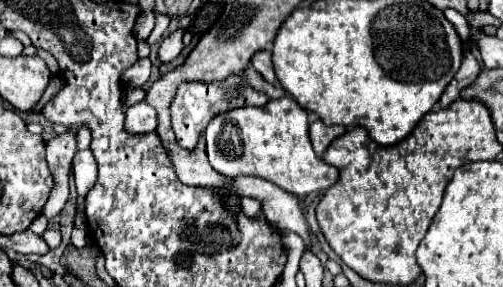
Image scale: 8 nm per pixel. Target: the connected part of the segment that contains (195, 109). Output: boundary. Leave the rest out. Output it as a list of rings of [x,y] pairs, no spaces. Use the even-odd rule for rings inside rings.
[[[242,74],[228,76],[224,84],[204,84],[204,82],[186,82],[180,84],[176,90],[176,96],[170,104],[170,116],[172,116],[172,130],[176,136],[176,144],[186,150],[194,150],[200,136],[204,134],[204,128],[208,126],[208,120],[216,116],[216,112],[226,112],[232,108],[242,106],[264,106],[268,102],[268,96],[262,92],[256,92],[246,82],[242,82]]]

